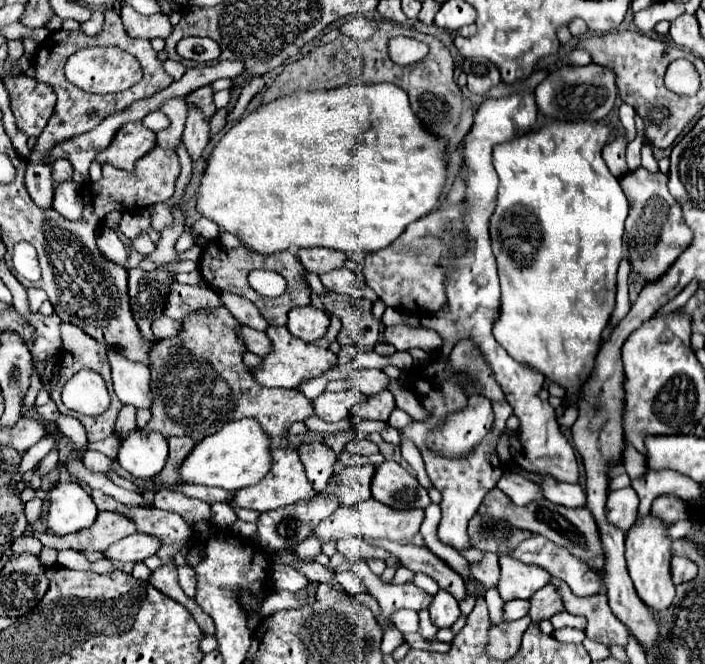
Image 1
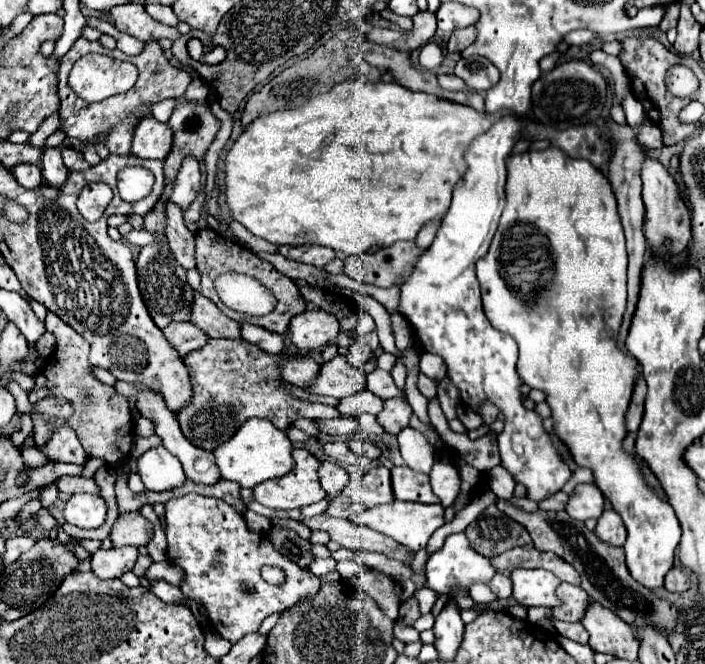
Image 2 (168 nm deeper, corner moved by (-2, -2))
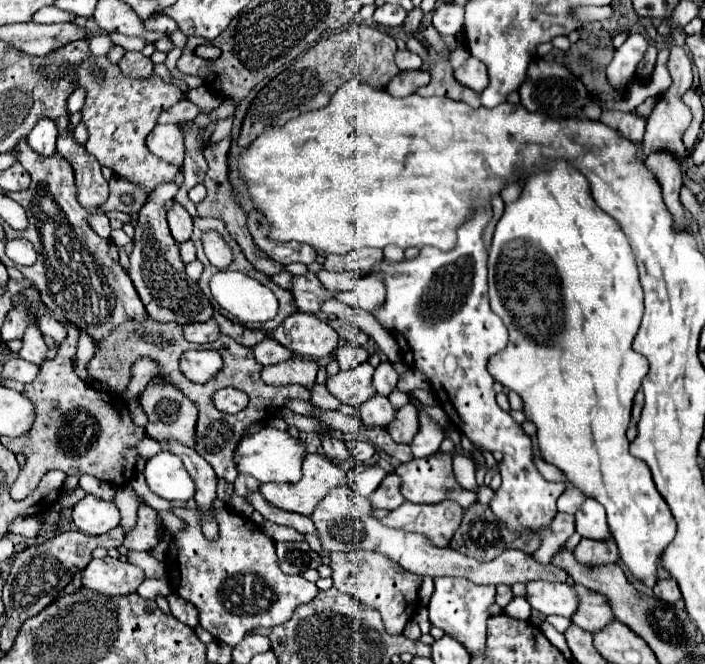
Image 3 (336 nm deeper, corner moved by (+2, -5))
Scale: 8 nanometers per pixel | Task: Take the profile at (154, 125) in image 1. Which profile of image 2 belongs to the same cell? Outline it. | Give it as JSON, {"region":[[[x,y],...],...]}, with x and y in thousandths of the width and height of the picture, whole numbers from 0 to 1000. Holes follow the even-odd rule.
{"region":[[[234,151],[234,154],[226,154],[220,163],[217,163],[217,175],[223,178],[223,181],[228,181],[228,184],[237,184],[240,178],[243,178],[243,172],[245,172],[245,166],[251,163],[251,151]]]}

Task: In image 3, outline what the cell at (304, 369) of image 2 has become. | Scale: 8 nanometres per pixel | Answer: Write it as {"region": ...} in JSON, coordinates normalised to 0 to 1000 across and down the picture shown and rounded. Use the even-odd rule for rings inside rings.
{"region":[[[447,577],[438,589],[441,589],[441,607],[444,607],[447,613],[452,613],[452,616],[470,616],[470,619],[475,619],[475,616],[484,610],[484,604],[478,604],[478,601],[464,589],[464,583],[458,583],[455,577]]]}

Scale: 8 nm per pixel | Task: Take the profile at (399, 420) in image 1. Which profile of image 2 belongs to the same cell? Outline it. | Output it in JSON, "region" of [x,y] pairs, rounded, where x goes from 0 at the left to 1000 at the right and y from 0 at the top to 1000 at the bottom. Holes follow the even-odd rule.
{"region":[[[579,642],[563,654],[563,663],[566,663],[569,687],[577,696],[577,702],[591,711],[609,714],[609,708],[614,702],[614,678],[617,675],[609,669],[603,654]]]}

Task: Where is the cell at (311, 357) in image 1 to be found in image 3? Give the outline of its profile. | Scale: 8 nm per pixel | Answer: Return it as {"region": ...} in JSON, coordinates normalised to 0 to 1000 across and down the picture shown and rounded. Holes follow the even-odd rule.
{"region":[[[512,547],[498,559],[481,559],[478,565],[464,568],[464,586],[484,607],[512,613],[532,595],[532,586],[526,580],[529,559],[532,556],[523,547]]]}

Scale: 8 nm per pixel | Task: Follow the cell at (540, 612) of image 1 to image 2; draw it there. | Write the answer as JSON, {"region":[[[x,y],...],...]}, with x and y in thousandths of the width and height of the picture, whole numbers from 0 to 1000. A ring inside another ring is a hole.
{"region":[[[796,880],[790,895],[799,904],[799,910],[784,916],[787,934],[824,937],[830,922],[833,922],[833,916],[835,916],[835,910],[838,910],[835,895],[824,883],[813,883],[813,880]]]}

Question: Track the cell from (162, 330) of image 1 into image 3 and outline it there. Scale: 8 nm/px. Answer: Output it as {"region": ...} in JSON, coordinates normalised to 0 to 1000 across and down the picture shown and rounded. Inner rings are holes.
{"region":[[[296,480],[294,486],[279,486],[279,489],[260,489],[260,505],[268,517],[279,517],[279,520],[291,520],[299,517],[311,508],[311,492],[302,480]]]}

